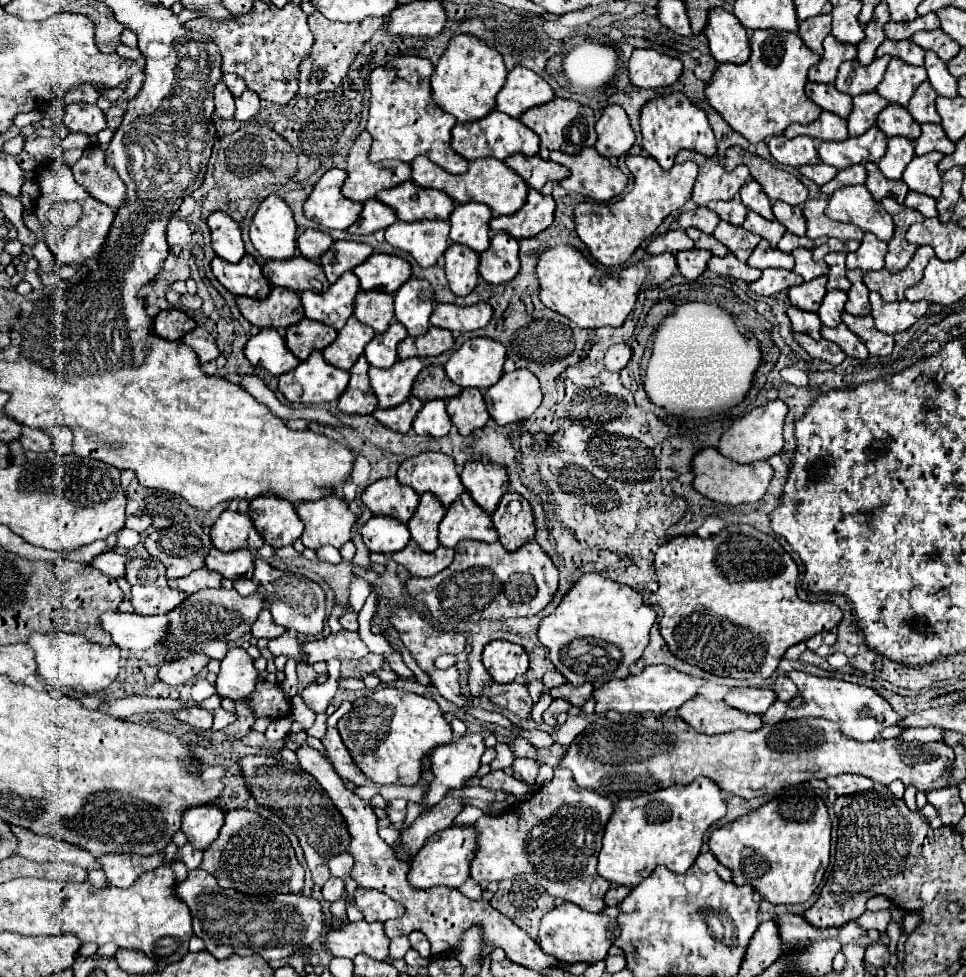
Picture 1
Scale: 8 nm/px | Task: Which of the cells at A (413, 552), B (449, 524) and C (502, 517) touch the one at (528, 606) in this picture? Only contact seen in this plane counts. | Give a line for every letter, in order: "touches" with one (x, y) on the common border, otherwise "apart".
A: touches (439, 571)
B: touches (475, 539)
C: touches (516, 548)

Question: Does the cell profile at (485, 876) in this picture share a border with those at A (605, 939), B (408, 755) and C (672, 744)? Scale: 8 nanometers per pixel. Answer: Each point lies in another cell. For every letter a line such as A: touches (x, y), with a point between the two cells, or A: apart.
A: touches (582, 908)
B: apart
C: touches (584, 786)

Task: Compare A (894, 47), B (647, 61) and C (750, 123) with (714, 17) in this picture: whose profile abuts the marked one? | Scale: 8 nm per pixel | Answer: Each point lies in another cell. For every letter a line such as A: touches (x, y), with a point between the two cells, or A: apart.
A: apart
B: apart
C: touches (742, 62)

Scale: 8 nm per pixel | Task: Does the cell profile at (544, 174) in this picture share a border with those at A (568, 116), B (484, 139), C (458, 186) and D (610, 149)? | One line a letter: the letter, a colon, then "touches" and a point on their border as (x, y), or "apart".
A: touches (541, 157)
B: touches (520, 154)
C: touches (517, 174)
D: apart

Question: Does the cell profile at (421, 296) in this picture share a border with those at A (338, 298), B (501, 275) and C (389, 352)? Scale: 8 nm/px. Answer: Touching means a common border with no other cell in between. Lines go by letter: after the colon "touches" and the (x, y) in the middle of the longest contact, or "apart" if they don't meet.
A: apart
B: apart
C: touches (402, 324)

